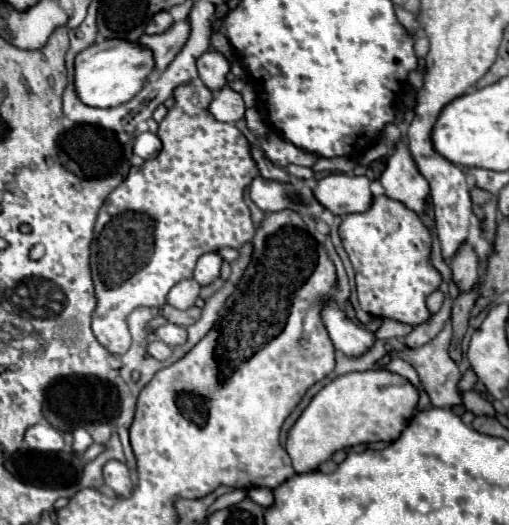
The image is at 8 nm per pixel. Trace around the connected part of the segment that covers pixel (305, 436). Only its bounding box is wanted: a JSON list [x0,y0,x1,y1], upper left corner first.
[285,370,417,472]

